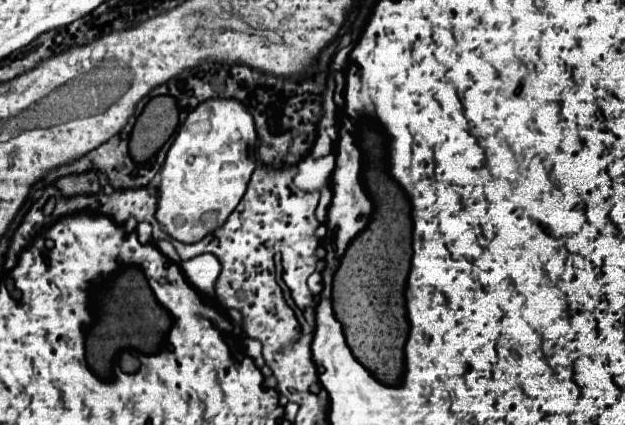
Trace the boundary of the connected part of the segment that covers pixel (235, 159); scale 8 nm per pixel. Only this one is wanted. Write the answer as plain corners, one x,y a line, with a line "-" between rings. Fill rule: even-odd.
213,97
187,115
163,163
155,213
173,239
201,241
227,221
257,167
255,143
255,121
241,101

